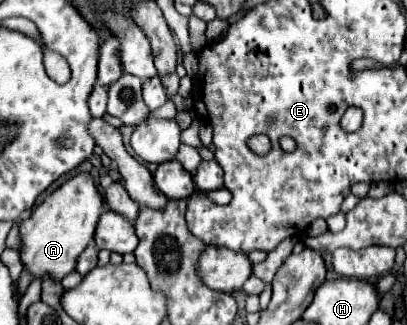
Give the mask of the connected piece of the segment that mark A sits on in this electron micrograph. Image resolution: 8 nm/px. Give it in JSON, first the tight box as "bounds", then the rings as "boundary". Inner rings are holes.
{"bounds":[19,173,103,281],"boundary":[[[77,173],[61,183],[53,193],[49,193],[43,203],[35,207],[29,219],[21,221],[19,231],[23,237],[21,263],[35,275],[51,273],[57,281],[63,275],[75,271],[75,257],[93,241],[97,221],[101,217],[103,197],[95,187],[91,173]]]}

